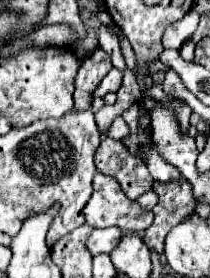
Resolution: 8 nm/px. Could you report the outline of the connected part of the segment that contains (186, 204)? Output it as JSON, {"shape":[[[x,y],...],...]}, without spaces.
{"shape":[[[154,181],[154,193],[158,195],[158,205],[154,211],[154,223],[144,231],[144,241],[148,249],[160,251],[164,245],[164,237],[178,221],[186,219],[194,211],[194,197],[190,193],[190,183],[182,181],[168,181],[160,183]]]}

